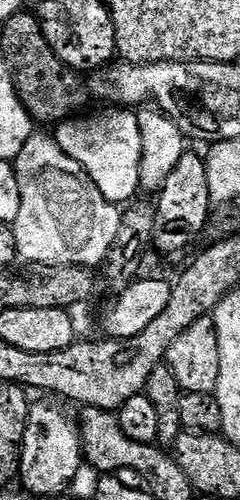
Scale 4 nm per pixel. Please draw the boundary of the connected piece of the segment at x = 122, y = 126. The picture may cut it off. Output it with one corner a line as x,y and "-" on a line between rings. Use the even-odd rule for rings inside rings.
108,109
101,115
92,115
89,119
85,117
73,117
64,120
55,128
54,138
57,145
78,165
82,165
84,172
94,181
94,185
106,197
109,202
115,205
128,205
137,198
140,191
140,166
142,165
142,133
138,125
138,114
132,109

